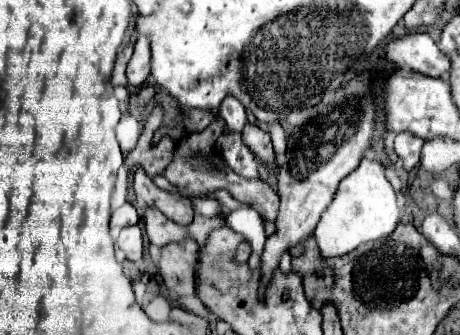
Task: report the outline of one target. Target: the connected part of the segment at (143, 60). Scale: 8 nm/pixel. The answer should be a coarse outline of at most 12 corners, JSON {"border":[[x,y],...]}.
{"border":[[148,38],[136,40],[126,68],[130,86],[140,86],[150,76]]}

